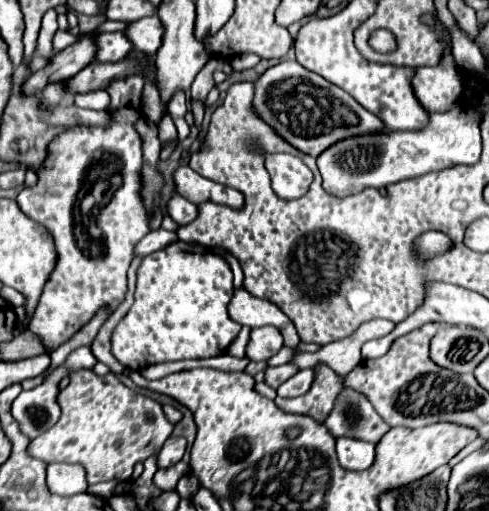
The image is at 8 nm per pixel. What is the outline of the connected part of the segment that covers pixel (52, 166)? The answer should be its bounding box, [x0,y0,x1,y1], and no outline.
[17,74,149,354]

